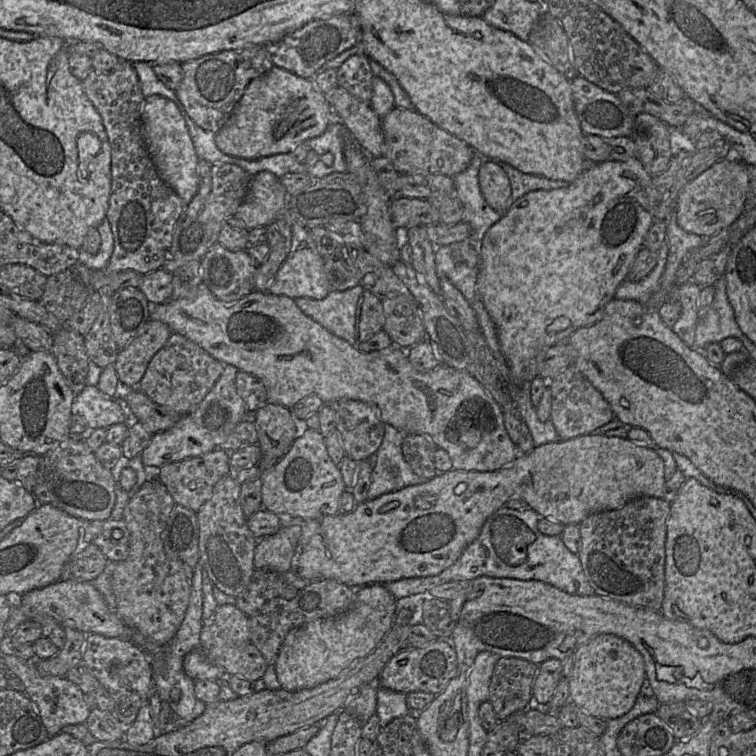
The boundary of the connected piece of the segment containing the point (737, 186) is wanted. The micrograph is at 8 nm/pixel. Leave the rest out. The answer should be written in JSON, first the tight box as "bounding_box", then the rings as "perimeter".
{"bounding_box":[676,158,749,236],"perimeter":[[[723,158],[689,181],[676,200],[679,226],[700,236],[709,236],[731,226],[743,213],[749,188],[746,165],[740,159]]]}

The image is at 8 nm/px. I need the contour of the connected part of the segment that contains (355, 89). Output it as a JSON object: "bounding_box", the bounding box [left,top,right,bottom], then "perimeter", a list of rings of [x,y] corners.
{"bounding_box":[336,54,372,103],"perimeter":[[[354,54],[336,70],[337,86],[356,97],[370,103],[372,96],[372,68],[365,54]]]}

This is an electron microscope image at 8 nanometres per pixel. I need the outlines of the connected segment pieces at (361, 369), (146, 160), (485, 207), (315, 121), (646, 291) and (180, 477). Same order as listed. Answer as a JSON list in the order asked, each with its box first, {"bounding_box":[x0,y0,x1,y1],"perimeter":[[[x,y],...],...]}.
[{"bounding_box":[148,282,520,472],"perimeter":[[[201,282],[198,285],[196,296],[194,298],[183,298],[176,300],[170,299],[161,304],[149,302],[148,308],[150,312],[149,319],[159,320],[167,324],[172,333],[178,333],[185,336],[206,350],[216,360],[224,364],[231,364],[238,370],[247,372],[259,378],[266,388],[267,398],[270,402],[283,405],[287,408],[292,408],[298,401],[310,394],[317,395],[324,402],[324,405],[332,405],[334,402],[341,399],[352,399],[365,402],[376,409],[383,423],[391,424],[405,435],[426,435],[435,443],[436,446],[445,449],[452,461],[452,469],[455,470],[474,470],[481,472],[495,471],[510,465],[520,455],[517,445],[512,442],[505,428],[503,417],[504,414],[501,406],[469,372],[457,370],[442,363],[428,372],[419,372],[412,367],[408,360],[406,349],[409,348],[399,347],[395,344],[392,344],[382,350],[369,353],[361,352],[356,349],[355,346],[349,344],[346,340],[332,334],[312,318],[305,315],[295,304],[294,299],[286,295],[274,295],[268,291],[254,290],[238,301],[223,302],[217,299],[210,289],[203,282]]]},{"bounding_box":[82,60,188,276],"perimeter":[[[120,60],[117,68],[109,74],[91,69],[82,80],[82,85],[87,97],[102,117],[111,145],[111,193],[106,219],[111,225],[114,250],[105,270],[113,273],[131,269],[143,276],[162,268],[172,243],[175,224],[188,204],[161,179],[146,149],[141,129],[145,96],[132,63]]]},{"bounding_box":[453,153,506,243],"perimeter":[[[474,153],[469,166],[453,176],[454,189],[463,206],[461,221],[471,226],[470,240],[475,243],[479,243],[486,231],[506,212],[491,208],[481,193],[478,171],[484,160],[482,155]]]},{"bounding_box":[216,66,338,160],"perimeter":[[[272,66],[263,75],[251,80],[237,102],[224,126],[216,133],[217,147],[224,154],[254,160],[280,153],[290,153],[307,139],[321,135],[338,117],[332,111],[327,98],[315,86],[311,78],[302,78],[283,68]]]},{"bounding_box":[615,239,668,303],"perimeter":[[[666,239],[661,244],[659,250],[657,251],[657,262],[655,267],[652,269],[652,271],[643,279],[639,281],[630,281],[629,279],[625,279],[620,283],[618,288],[616,289],[615,296],[618,299],[632,299],[636,300],[642,303],[646,303],[649,298],[659,289],[660,287],[660,280],[664,274],[666,262],[667,262],[667,256],[668,256],[668,242]]]},{"bounding_box":[150,448,233,513],"perimeter":[[[216,448],[197,457],[163,465],[158,470],[150,473],[166,487],[176,505],[197,513],[202,505],[211,498],[213,488],[217,482],[223,477],[233,474],[233,471],[229,464],[229,455],[225,451]]]}]

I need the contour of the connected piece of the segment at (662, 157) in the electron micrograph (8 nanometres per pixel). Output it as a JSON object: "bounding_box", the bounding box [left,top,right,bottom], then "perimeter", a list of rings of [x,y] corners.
{"bounding_box":[630,113,671,175],"perimeter":[[[639,113],[634,118],[630,138],[636,145],[636,156],[651,175],[663,172],[671,158],[670,127],[654,115]]]}

